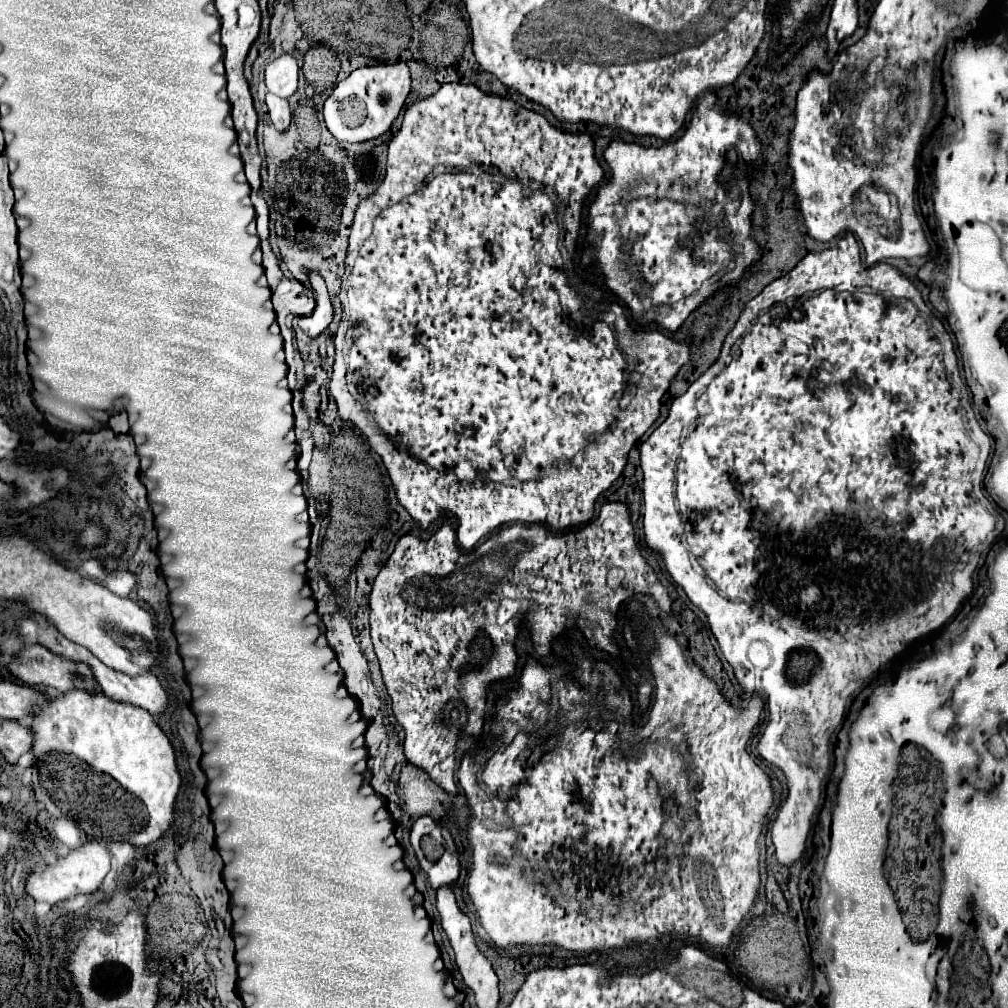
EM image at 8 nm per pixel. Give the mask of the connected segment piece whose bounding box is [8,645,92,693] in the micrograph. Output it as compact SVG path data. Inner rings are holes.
M28 645L18 653L8 669L26 685L54 687L60 693L76 687L74 673L92 673L88 663L60 657L42 645Z

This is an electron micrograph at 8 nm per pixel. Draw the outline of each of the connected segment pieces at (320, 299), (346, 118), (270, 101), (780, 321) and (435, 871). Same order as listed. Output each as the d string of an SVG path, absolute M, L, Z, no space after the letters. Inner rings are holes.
M310 271L308 273L310 277L310 287L314 289L314 299L316 299L316 309L308 315L308 317L302 317L298 321L300 329L304 329L310 337L316 337L320 335L332 321L332 303L330 303L330 297L328 297L328 289L326 289L326 281L322 279L320 273L316 271Z
M396 61L396 63L378 63L378 65L360 67L352 71L344 81L340 81L334 87L332 95L324 101L326 127L342 143L362 143L376 139L390 129L408 93L410 93L410 69L406 63Z
M274 93L266 95L266 107L268 107L268 115L272 119L272 123L276 125L278 131L284 131L290 125L292 119L292 111L288 105L288 99L282 99Z
M852 233L844 235L836 243L836 247L820 253L808 253L792 271L774 279L758 297L754 297L746 305L736 327L730 335L726 335L718 361L693 382L684 395L672 400L668 419L658 429L654 429L652 435L640 445L640 465L644 471L646 543L652 551L658 551L662 555L668 573L686 591L688 599L706 613L712 633L718 639L724 657L734 667L740 685L746 691L764 695L766 699L770 721L758 741L758 753L772 765L780 767L788 781L788 799L780 805L778 815L772 823L776 857L786 867L798 863L806 853L806 839L816 813L822 809L824 787L830 775L830 737L840 731L846 717L846 705L850 707L856 697L850 697L852 693L844 693L840 667L836 665L838 657L832 657L834 653L830 651L842 651L844 655L844 651L850 651L852 647L876 645L874 651L868 651L868 655L876 655L876 671L868 677L867 684L882 665L900 655L912 641L951 621L974 590L973 574L978 567L980 555L991 548L996 542L992 540L998 539L1005 527L1003 517L990 503L989 508L982 505L989 502L983 484L980 483L983 483L983 472L991 455L992 438L980 428L974 417L971 394L959 370L953 339L941 320L931 316L934 315L920 291L907 276L888 263L863 266L856 237ZM682 521L685 523L683 536ZM846 641L854 641L856 645L848 647Z
M420 817L422 819L422 825L414 825L412 833L410 833L410 843L416 851L416 857L418 857L418 863L420 863L420 869L428 875L428 881L430 881L430 887L432 889L438 889L442 885L448 885L452 881L458 879L458 873L460 873L460 863L458 863L458 853L456 853L456 845L454 845L454 839L452 835L448 833L448 829L440 827L436 821L432 825L432 819L430 817ZM422 835L434 835L434 839L438 839L444 847L444 853L438 861L430 861L426 859L426 855L422 853L420 849L420 837Z

